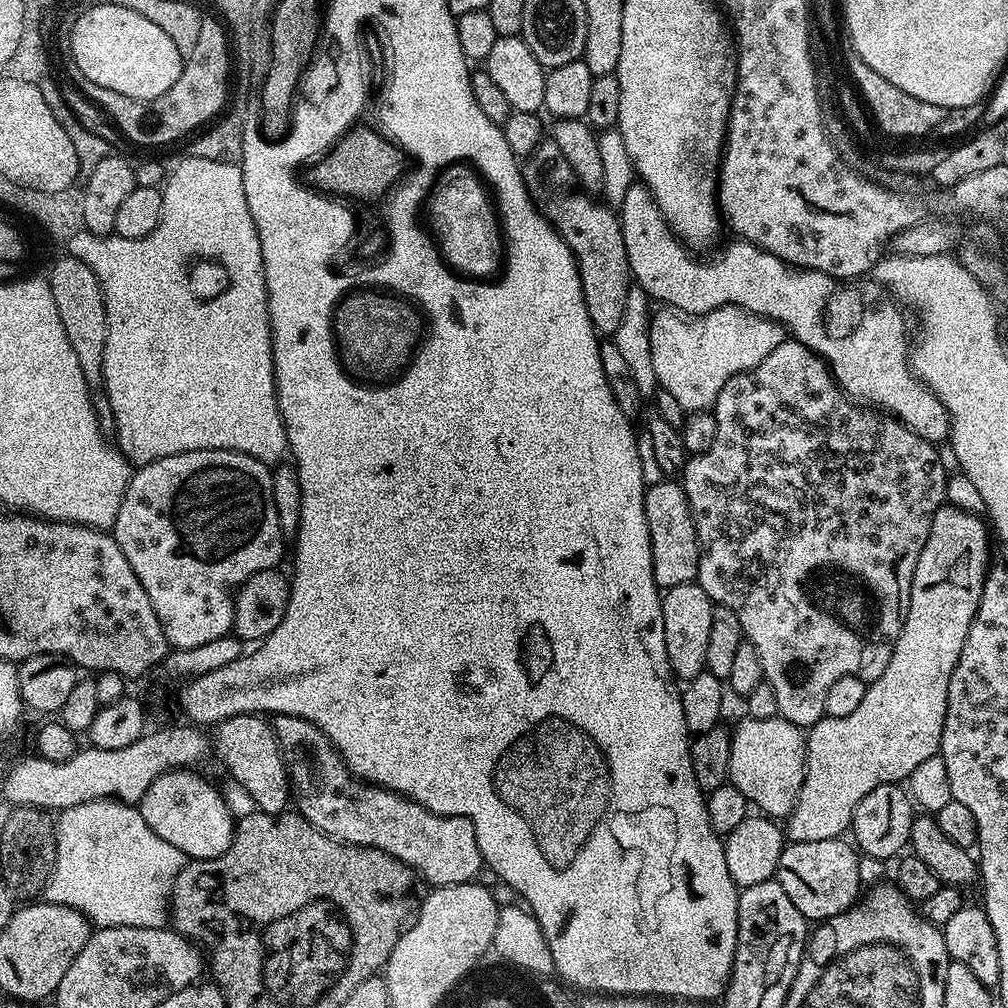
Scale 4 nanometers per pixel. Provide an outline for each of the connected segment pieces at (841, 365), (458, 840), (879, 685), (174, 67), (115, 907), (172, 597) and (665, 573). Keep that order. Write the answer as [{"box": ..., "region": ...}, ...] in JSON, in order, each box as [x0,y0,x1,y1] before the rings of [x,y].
[{"box":[618,182,949,445],"region":[[[639,182],[626,190],[626,198],[622,198],[618,205],[618,215],[622,226],[622,242],[626,246],[635,287],[641,288],[653,301],[661,300],[664,303],[661,305],[688,316],[703,316],[705,312],[734,304],[738,308],[745,308],[747,312],[775,320],[790,333],[791,339],[815,352],[827,364],[832,379],[839,384],[840,391],[845,396],[861,405],[875,406],[879,411],[896,417],[907,428],[914,430],[914,434],[926,438],[931,444],[939,445],[940,440],[949,439],[946,406],[942,406],[937,396],[913,372],[910,363],[910,336],[908,340],[904,333],[904,324],[900,321],[901,305],[893,299],[883,284],[837,282],[833,276],[790,265],[774,254],[739,238],[733,239],[733,244],[726,245],[713,260],[699,260],[698,257],[691,256],[688,244],[677,239],[654,198]]]},{"box":[270,714,485,886],"region":[[[276,714],[271,717],[270,723],[288,771],[290,796],[294,801],[295,811],[320,832],[341,840],[344,844],[359,844],[361,848],[382,850],[398,858],[403,864],[410,865],[421,881],[429,880],[432,886],[466,884],[479,877],[476,875],[480,868],[485,867],[485,862],[478,850],[478,838],[472,821],[464,816],[440,816],[407,796],[400,796],[388,788],[379,788],[377,784],[367,783],[354,776],[326,738],[326,734],[322,734],[322,730],[318,730],[318,726],[314,726],[306,718]]]},{"box":[786,506,990,843],"region":[[[945,506],[934,514],[930,522],[930,538],[926,538],[926,546],[922,546],[922,554],[918,554],[918,566],[914,566],[904,629],[902,634],[898,634],[898,642],[886,670],[868,684],[866,698],[862,698],[861,704],[846,714],[846,718],[825,716],[807,729],[808,757],[804,763],[802,790],[794,810],[786,818],[786,836],[791,843],[822,842],[843,837],[851,829],[852,815],[858,802],[862,802],[870,790],[883,784],[907,781],[909,774],[921,762],[939,753],[950,678],[954,674],[954,666],[958,666],[970,622],[974,622],[974,614],[982,598],[984,577],[990,567],[988,532],[990,536],[989,525],[979,515],[966,510]]]},{"box":[71,6,182,101],"region":[[[94,6],[77,18],[71,33],[79,69],[98,86],[106,86],[106,90],[146,101],[166,94],[178,82],[182,67],[178,46],[161,27],[126,6]]]},{"box":[42,800,188,928],"region":[[[117,800],[82,803],[61,809],[56,818],[55,829],[55,864],[42,891],[47,903],[77,909],[97,927],[116,925],[163,928],[167,925],[173,884],[187,864],[188,857],[155,834],[142,818],[139,807]]]},{"box":[110,450,286,650],"region":[[[194,450],[139,465],[133,471],[130,482],[126,486],[122,506],[118,506],[118,514],[112,524],[110,534],[118,542],[122,554],[126,554],[126,562],[130,562],[130,570],[138,574],[138,582],[142,582],[150,598],[150,606],[154,606],[154,614],[158,614],[158,622],[162,622],[162,630],[166,634],[169,645],[176,650],[202,646],[205,642],[214,642],[214,638],[229,635],[232,632],[232,619],[236,613],[234,599],[236,589],[247,582],[251,576],[258,574],[258,570],[270,570],[277,567],[281,563],[279,560],[284,556],[284,543],[286,543],[285,534],[278,522],[278,510],[274,510],[274,490],[269,465],[264,464],[258,458],[234,450]]]},{"box":[644,478,698,590],"region":[[[666,478],[657,484],[649,484],[644,490],[646,526],[650,530],[650,550],[654,582],[662,590],[691,584],[698,574],[698,534],[694,530],[694,518],[690,514],[690,502],[684,493],[683,483]]]}]

